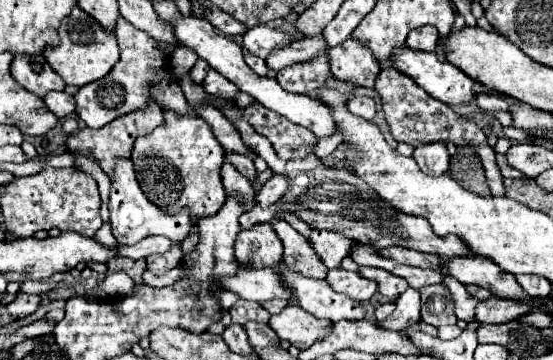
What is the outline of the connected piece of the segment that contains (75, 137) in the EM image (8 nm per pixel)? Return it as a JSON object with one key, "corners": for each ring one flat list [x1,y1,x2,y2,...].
{"corners":[[151,101,151,103,147,105,147,109,135,111,135,113,127,113,127,115,123,115,123,117,111,121,111,125,105,125,103,129,89,129,89,127,85,127,85,129,81,129,81,131,77,131,77,133,71,133,69,139,67,139,67,149,69,149,71,153,79,153,79,155,85,155,85,157,93,157,93,159,99,163,99,167,101,167,101,169,109,175,109,179,111,179,115,161,117,161,119,157,127,157,127,159,129,159,135,139,141,137,141,135,151,133,151,131,153,131,155,127,159,127,159,125,163,125,163,111,161,111,161,107,159,107,157,103]]}

